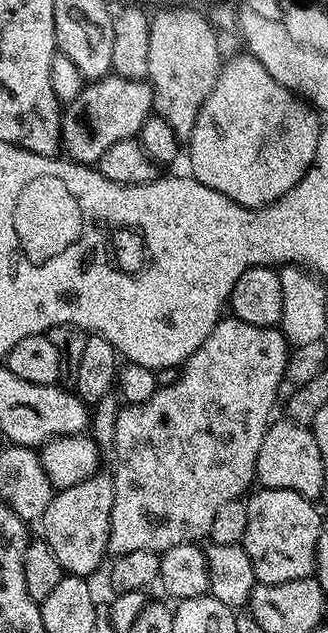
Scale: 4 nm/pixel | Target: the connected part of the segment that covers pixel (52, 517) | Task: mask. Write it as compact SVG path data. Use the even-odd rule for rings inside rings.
M99 472L88 480L80 480L80 484L72 484L72 488L64 488L55 493L48 504L48 512L44 512L40 523L41 537L52 548L56 560L60 560L60 568L67 575L89 579L103 566L110 549L110 521L112 520L112 500L114 499L114 479L109 473Z

